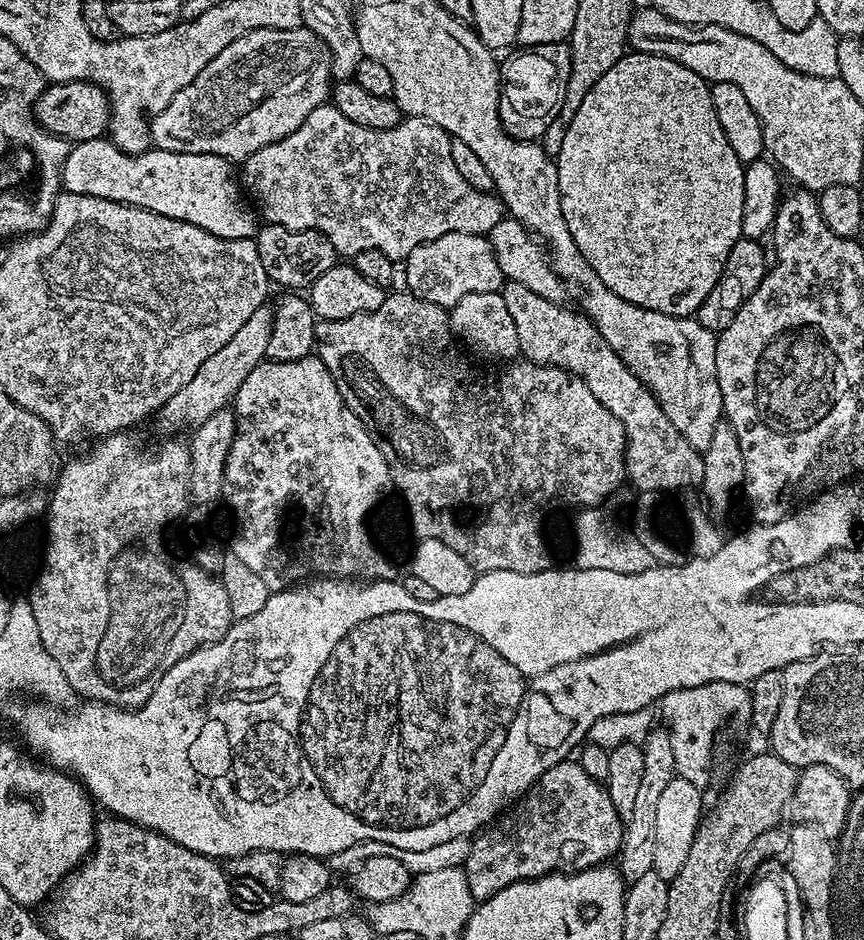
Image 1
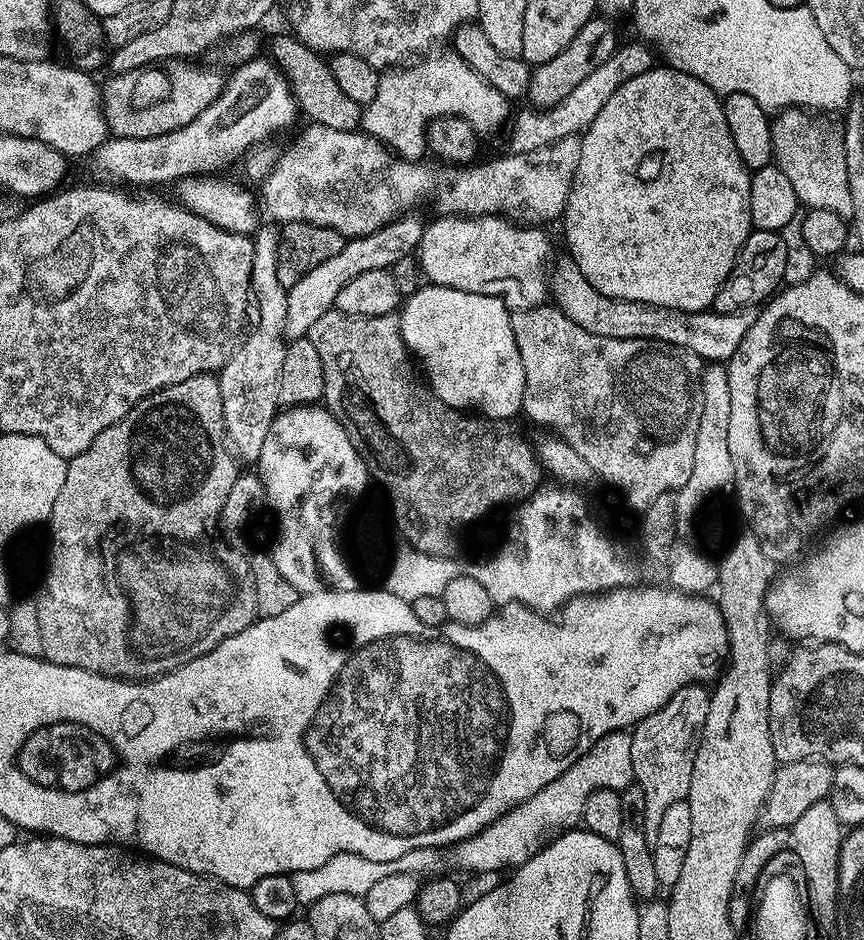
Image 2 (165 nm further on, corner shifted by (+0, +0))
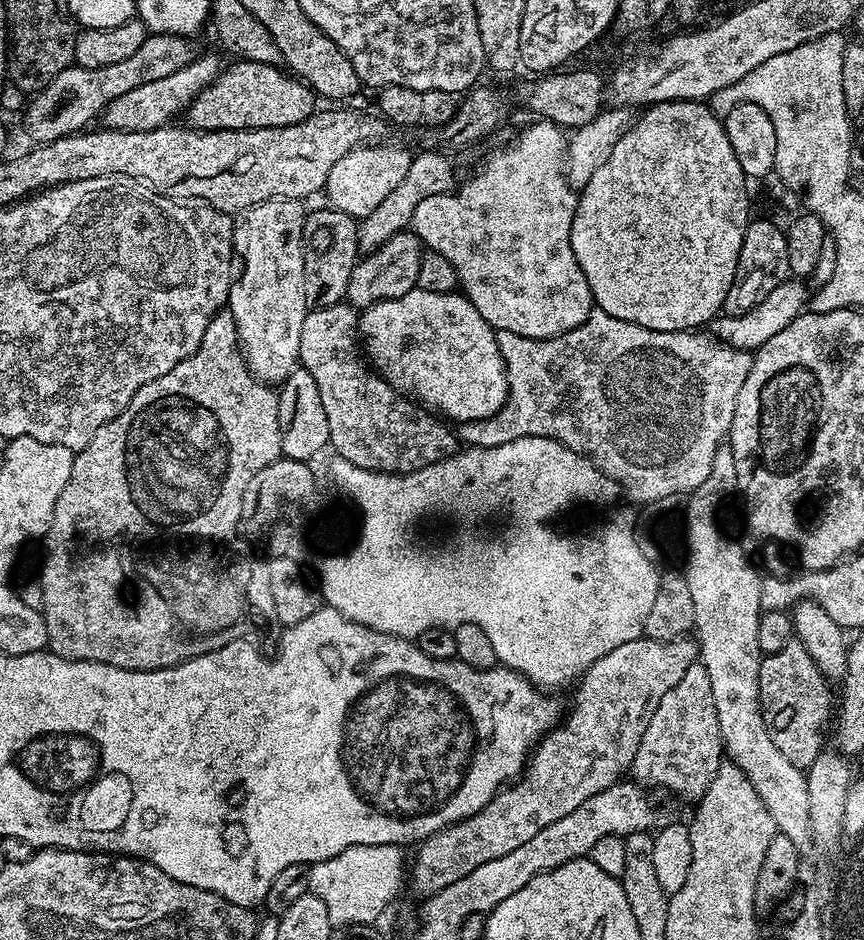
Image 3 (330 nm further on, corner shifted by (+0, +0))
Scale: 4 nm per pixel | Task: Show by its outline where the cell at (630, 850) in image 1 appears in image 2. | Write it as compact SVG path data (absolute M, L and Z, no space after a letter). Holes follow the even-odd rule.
M703 683L687 684L685 688L679 688L658 711L631 729L632 779L646 798L644 837L649 845L658 838L658 822L662 822L662 814L666 814L666 806L672 804L674 794L687 794L690 790L690 774L694 774L694 758L706 726L709 699L709 689Z

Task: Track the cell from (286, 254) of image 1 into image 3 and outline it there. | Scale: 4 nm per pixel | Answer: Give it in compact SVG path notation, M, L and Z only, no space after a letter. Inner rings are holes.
M323 206L317 212L309 211L304 222L305 300L309 309L325 308L341 303L348 295L350 274L354 270L360 251L360 226L357 217Z

